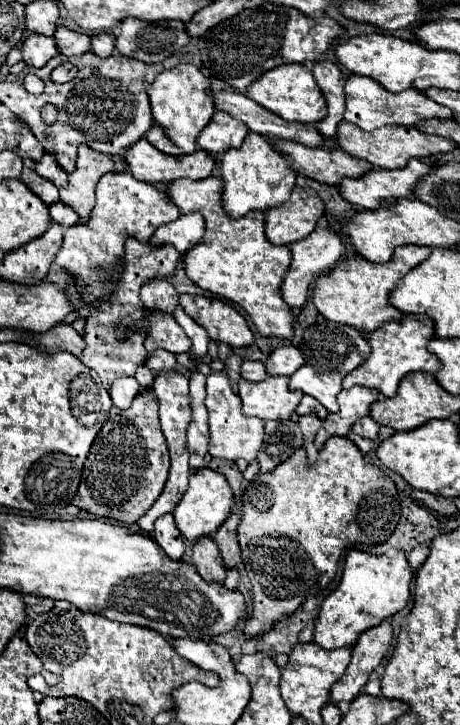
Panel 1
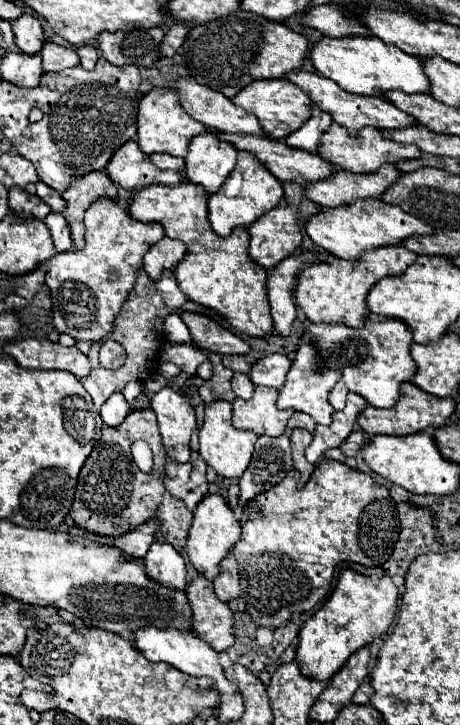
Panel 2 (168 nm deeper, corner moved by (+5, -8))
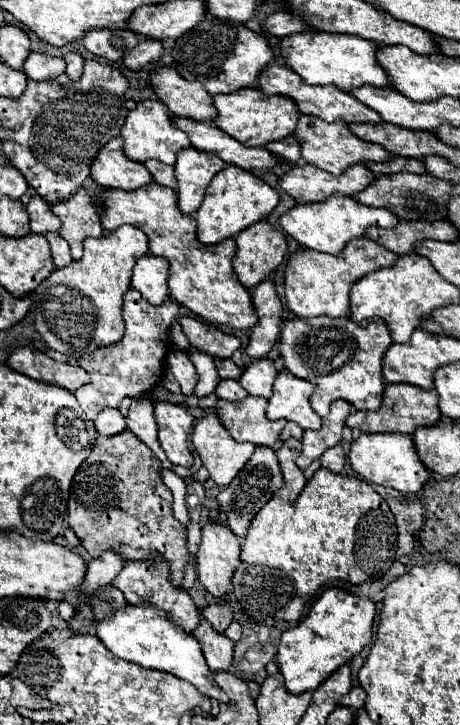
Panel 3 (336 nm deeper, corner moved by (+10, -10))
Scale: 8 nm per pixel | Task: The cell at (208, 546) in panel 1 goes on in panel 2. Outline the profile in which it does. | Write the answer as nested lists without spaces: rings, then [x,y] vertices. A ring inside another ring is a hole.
[[[197,575],[187,585],[187,597],[193,609],[193,631],[215,651],[225,651],[235,643],[233,611],[213,593],[213,583]]]

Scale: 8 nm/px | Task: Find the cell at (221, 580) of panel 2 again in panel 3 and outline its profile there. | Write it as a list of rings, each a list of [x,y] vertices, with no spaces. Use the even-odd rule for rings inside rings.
[[[218,601],[218,603],[208,605],[202,611],[202,615],[212,625],[212,629],[216,633],[224,633],[226,627],[230,625],[230,621],[232,621],[232,609],[230,609],[230,605],[226,601]]]

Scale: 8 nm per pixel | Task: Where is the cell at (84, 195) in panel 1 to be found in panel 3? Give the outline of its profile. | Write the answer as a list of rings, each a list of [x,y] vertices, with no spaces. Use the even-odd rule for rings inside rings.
[[[76,193],[74,197],[54,203],[52,213],[62,221],[60,235],[68,241],[72,249],[72,257],[82,257],[82,243],[86,237],[102,237],[104,229],[100,225],[102,209],[92,203],[90,193]]]

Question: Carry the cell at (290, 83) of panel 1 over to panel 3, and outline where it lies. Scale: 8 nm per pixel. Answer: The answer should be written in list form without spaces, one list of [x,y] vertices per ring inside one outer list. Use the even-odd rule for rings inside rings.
[[[250,87],[228,95],[216,95],[214,107],[218,111],[214,125],[246,147],[264,147],[270,141],[280,141],[292,135],[298,123],[298,109],[294,107],[292,99],[280,95],[264,95],[258,89]]]

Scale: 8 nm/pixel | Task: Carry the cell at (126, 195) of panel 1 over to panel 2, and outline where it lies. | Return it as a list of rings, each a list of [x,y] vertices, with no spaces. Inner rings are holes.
[[[97,199],[85,211],[85,249],[57,253],[47,261],[45,283],[53,295],[53,325],[59,333],[69,333],[81,341],[101,341],[111,331],[115,315],[135,283],[135,271],[143,265],[143,255],[163,239],[161,223],[141,223],[133,219],[117,199]]]

